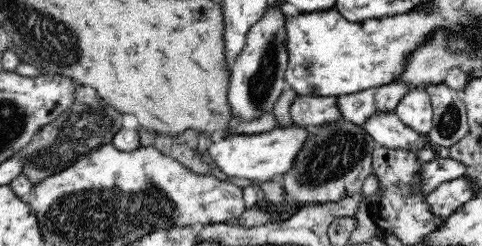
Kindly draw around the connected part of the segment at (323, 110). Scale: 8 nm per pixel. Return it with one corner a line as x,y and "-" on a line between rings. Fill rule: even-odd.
298,96
290,105
293,124
315,128
342,120
338,100
326,96

